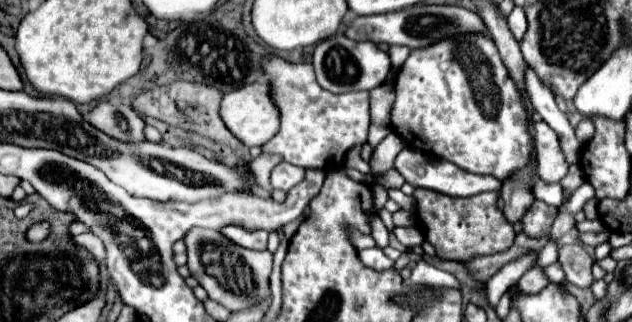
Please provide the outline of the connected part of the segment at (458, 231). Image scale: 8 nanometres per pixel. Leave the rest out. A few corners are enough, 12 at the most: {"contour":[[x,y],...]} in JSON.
{"contour":[[415,188],[437,256],[467,262],[507,250],[499,194],[451,198]]}

